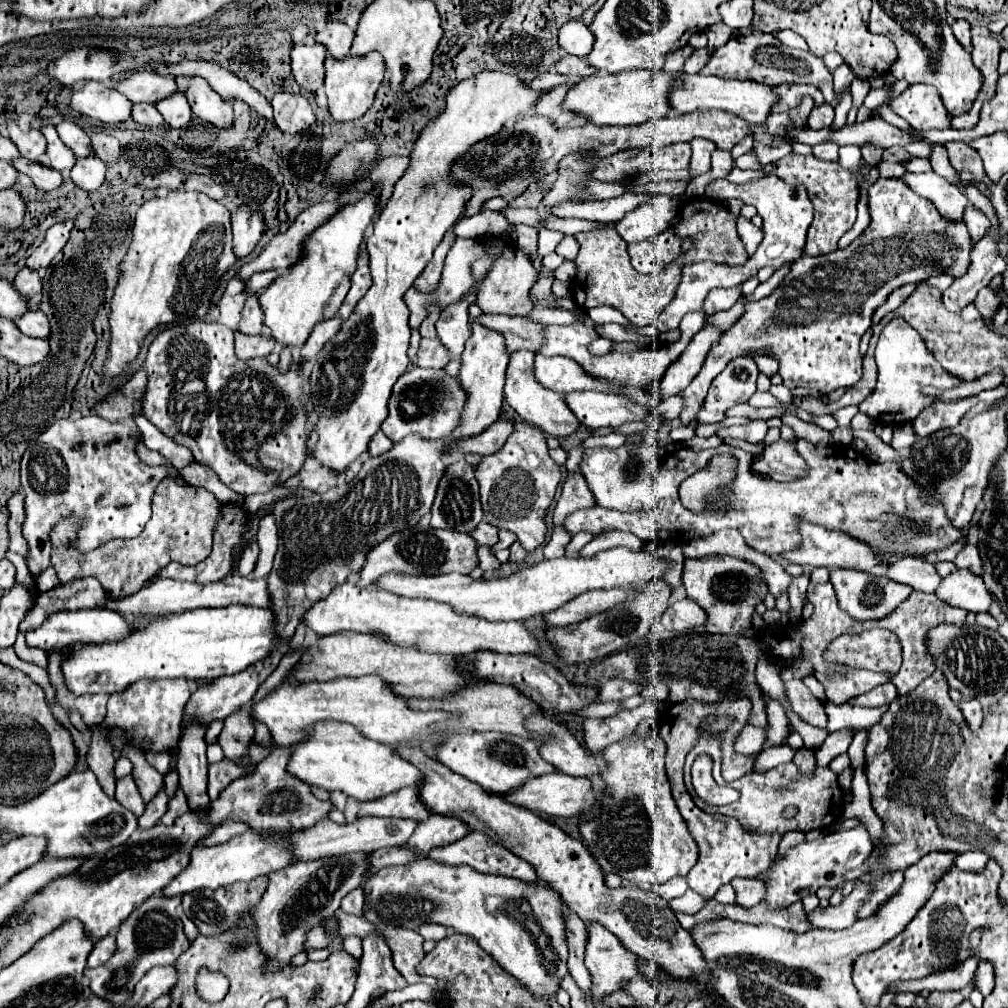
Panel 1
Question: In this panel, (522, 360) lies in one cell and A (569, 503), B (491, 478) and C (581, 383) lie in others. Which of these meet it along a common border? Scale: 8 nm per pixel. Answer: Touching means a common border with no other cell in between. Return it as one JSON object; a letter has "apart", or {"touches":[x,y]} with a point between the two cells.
{"A":"apart","B":{"touches":[535,426]},"C":{"touches":[539,382]}}

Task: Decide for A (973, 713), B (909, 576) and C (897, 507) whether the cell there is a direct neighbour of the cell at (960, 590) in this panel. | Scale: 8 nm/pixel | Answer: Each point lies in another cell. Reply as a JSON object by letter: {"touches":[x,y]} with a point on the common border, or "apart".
{"A":"apart","B":{"touches":[938,586]},"C":"apart"}

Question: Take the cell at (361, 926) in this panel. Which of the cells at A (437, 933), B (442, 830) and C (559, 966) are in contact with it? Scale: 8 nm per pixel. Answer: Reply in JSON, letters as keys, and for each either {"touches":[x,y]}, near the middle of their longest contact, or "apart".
{"A":"apart","B":"apart","C":{"touches":[371,922]}}

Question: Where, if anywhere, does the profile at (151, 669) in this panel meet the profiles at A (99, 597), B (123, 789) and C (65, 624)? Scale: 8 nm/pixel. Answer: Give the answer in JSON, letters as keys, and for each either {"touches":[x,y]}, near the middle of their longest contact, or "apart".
{"A":"apart","B":"apart","C":{"touches":[98,641]}}

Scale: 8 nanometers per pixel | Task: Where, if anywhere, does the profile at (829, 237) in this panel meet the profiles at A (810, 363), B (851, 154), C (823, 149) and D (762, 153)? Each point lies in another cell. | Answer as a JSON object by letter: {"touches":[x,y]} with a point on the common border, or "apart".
{"A":{"touches":[821,254]},"B":{"touches":[846,168]},"C":{"touches":[822,159]},"D":{"touches":[779,159]}}

